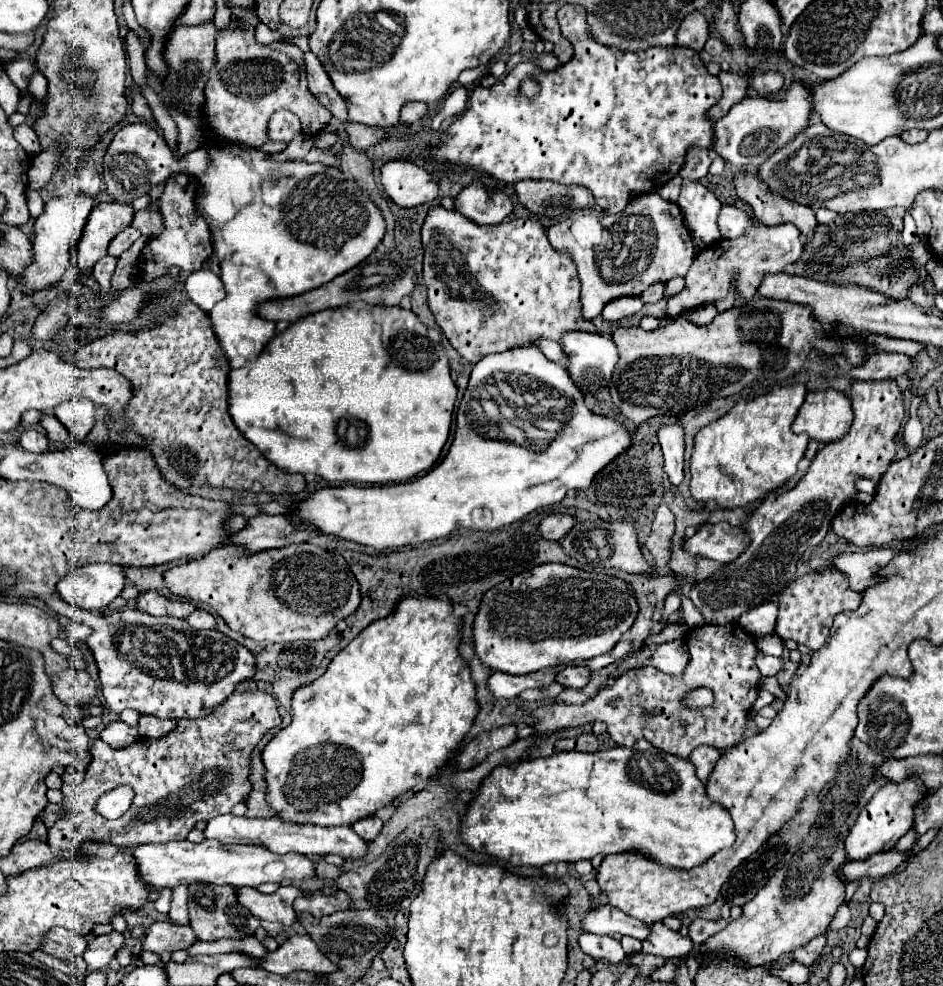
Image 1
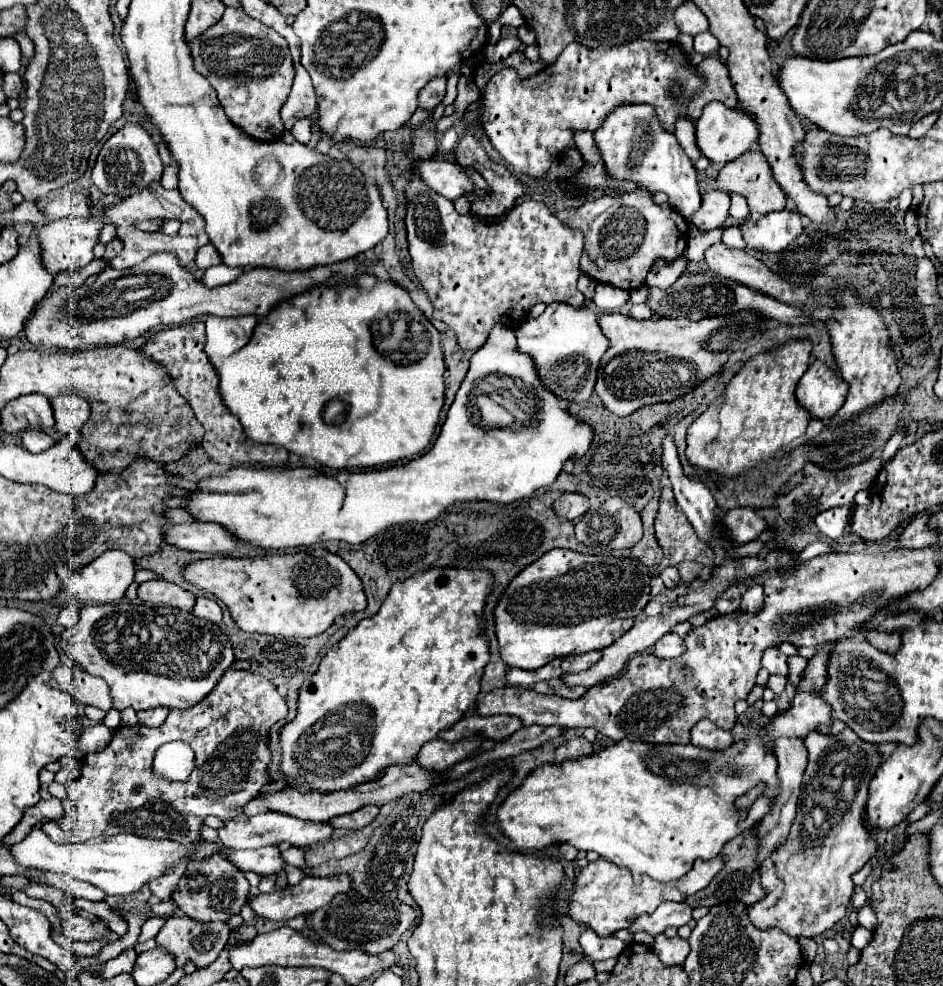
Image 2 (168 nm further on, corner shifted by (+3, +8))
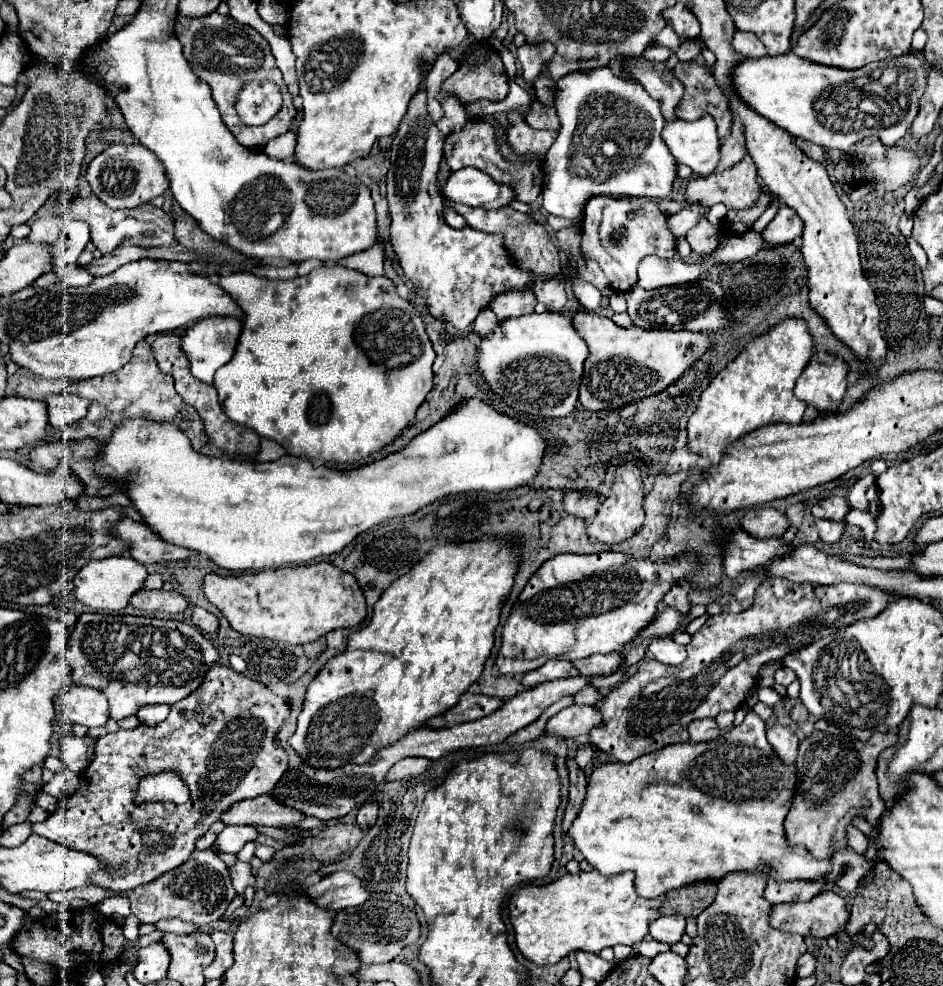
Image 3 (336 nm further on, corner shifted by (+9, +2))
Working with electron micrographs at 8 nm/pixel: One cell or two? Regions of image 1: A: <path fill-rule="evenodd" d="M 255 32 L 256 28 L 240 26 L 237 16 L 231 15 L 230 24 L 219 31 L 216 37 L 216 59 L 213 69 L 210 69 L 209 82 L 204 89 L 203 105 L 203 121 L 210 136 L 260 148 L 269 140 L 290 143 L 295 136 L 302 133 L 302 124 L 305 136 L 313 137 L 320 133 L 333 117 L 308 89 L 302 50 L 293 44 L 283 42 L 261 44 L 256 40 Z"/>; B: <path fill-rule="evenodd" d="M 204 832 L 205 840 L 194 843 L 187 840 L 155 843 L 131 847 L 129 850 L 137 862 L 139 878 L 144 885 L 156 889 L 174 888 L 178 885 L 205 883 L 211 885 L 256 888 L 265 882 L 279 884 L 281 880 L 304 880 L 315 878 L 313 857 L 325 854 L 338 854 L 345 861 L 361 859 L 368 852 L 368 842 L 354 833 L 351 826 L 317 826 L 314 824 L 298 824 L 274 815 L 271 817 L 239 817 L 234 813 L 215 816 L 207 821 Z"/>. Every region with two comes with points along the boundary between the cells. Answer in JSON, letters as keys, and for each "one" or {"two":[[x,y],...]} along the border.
{"A":{"two":[[302,123],[291,111],[281,108],[268,121],[266,133],[269,139]]},"B":{"two":[[205,839],[252,843],[263,845],[274,853],[293,851],[311,858]]}}

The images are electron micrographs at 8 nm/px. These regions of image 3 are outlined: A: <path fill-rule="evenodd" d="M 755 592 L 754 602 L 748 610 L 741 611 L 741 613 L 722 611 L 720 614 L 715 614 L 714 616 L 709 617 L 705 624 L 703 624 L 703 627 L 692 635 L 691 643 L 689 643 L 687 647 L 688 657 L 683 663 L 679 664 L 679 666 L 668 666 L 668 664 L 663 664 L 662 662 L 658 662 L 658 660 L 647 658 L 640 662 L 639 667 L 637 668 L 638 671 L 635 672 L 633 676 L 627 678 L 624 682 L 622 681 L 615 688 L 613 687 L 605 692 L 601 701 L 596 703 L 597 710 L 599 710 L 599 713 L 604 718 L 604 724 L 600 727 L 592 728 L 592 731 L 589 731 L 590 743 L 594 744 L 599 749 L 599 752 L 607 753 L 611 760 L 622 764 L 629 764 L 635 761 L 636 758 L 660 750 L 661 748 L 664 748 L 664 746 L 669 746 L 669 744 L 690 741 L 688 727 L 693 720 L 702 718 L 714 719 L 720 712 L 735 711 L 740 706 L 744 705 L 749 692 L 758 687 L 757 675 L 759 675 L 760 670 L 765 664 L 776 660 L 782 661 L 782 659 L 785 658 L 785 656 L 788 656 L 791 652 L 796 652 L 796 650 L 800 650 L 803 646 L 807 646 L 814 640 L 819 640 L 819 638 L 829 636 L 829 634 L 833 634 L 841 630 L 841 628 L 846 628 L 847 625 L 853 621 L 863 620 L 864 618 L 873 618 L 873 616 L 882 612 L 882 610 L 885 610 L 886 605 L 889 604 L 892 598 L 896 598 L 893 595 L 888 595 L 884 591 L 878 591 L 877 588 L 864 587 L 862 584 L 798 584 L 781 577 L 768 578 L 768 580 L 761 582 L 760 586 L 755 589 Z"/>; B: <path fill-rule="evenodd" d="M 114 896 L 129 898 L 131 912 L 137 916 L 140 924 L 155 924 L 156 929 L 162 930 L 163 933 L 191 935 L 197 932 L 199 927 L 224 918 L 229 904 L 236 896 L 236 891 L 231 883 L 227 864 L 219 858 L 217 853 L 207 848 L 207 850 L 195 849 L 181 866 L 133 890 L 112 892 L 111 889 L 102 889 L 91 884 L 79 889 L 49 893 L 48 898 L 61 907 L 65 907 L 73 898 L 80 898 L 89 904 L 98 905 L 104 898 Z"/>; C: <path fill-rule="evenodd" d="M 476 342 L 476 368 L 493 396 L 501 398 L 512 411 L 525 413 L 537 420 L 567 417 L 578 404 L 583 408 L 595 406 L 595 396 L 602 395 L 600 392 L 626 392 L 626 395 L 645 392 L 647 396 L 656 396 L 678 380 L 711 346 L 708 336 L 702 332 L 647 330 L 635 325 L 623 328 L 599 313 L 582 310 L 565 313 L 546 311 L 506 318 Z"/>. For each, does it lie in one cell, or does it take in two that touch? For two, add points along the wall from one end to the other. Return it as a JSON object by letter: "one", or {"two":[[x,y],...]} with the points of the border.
{"A":"one","B":{"two":[[156,925],[161,919],[177,918],[194,923],[198,927]]},"C":{"two":[[576,312],[570,322],[588,350],[582,363],[578,385],[579,403]]}}

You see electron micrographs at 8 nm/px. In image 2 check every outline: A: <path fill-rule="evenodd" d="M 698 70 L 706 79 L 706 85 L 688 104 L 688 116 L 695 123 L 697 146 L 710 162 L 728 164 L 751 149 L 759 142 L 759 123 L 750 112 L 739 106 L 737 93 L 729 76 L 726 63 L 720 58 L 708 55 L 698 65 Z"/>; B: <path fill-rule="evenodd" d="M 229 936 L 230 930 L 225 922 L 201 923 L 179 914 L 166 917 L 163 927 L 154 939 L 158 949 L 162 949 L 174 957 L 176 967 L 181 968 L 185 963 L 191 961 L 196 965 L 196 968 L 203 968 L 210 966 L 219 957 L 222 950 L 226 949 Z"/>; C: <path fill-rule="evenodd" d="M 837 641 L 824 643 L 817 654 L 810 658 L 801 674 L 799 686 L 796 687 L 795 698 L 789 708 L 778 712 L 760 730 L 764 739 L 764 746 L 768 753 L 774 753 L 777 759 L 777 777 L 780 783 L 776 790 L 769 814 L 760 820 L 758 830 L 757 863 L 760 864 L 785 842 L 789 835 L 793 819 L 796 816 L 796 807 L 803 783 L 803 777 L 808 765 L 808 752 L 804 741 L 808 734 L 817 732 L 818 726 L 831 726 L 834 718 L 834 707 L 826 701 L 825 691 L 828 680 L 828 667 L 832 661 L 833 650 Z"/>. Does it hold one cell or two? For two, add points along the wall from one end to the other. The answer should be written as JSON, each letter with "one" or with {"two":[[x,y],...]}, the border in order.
{"A":{"two":[[738,106],[729,107],[718,100],[711,101],[703,108],[695,121]]},"B":"one","C":{"two":[[803,741],[797,738],[781,737],[774,744],[774,752]]}}

